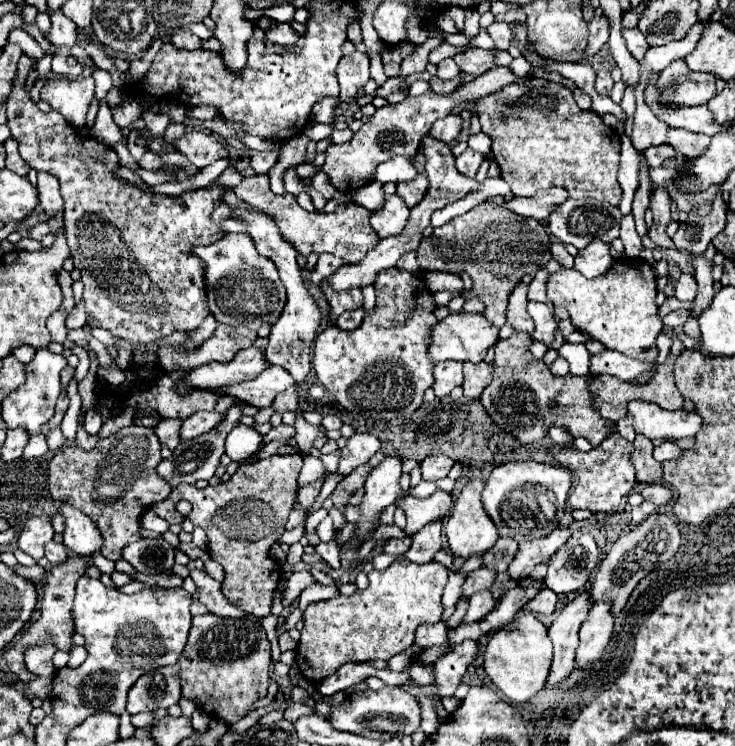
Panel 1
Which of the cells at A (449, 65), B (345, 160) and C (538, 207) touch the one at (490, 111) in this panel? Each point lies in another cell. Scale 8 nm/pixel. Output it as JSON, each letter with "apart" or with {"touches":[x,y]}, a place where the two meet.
{"A":"apart","B":{"touches":[498,89]},"C":{"touches":[544,190]}}

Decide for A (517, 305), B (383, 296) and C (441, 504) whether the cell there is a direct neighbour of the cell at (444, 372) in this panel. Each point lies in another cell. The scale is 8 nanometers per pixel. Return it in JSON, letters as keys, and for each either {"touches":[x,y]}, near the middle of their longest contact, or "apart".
{"A":"apart","B":{"touches":[433,376]},"C":"apart"}

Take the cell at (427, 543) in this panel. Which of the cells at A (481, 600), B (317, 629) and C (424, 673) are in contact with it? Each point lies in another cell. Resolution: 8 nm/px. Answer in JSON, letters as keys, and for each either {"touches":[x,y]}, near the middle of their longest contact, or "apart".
{"A":"apart","B":{"touches":[415,561]},"C":"apart"}

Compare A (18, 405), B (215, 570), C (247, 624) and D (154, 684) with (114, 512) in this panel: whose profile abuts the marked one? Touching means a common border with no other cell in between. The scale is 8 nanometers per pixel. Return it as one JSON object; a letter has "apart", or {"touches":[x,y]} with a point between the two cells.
{"A":"apart","B":"apart","C":"apart","D":"apart"}

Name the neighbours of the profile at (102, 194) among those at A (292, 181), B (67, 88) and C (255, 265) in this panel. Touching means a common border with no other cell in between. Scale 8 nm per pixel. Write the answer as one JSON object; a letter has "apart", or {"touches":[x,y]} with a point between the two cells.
{"A":"apart","B":{"touches":[65,118]},"C":{"touches":[202,269]}}

